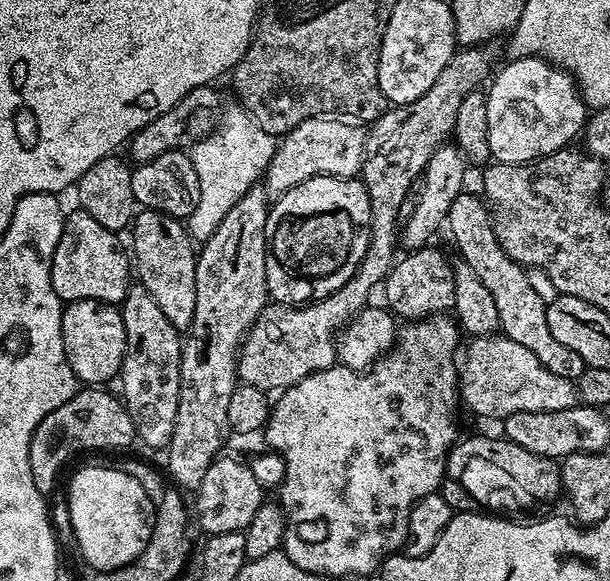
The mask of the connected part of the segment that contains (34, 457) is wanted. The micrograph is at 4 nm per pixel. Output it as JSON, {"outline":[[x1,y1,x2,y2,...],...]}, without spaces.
{"outline":[[80,388,72,398,65,400,65,404,61,404,61,408,49,412,49,416,37,424,29,448,33,480,43,495,50,495,55,486,55,473,74,454,82,450,119,450,135,441,133,420,116,395,114,398,107,388]]}

